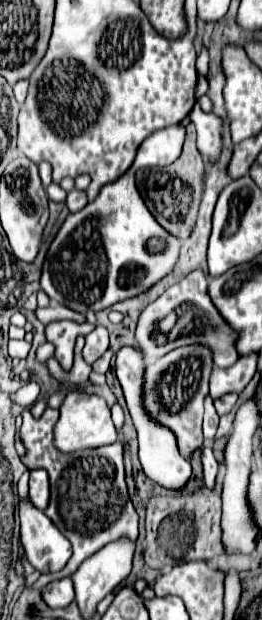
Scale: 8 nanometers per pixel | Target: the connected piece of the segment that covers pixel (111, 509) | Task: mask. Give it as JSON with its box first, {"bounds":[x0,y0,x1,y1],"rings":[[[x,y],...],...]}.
{"bounds":[20,407,138,589],"rings":[[[48,407],[40,419],[34,419],[28,409],[22,411],[24,423],[20,427],[22,441],[26,445],[26,457],[22,459],[26,467],[44,467],[50,475],[50,505],[44,511],[58,531],[72,543],[74,555],[68,565],[50,575],[40,575],[32,589],[42,589],[54,579],[64,579],[78,569],[78,565],[92,553],[102,549],[106,543],[128,535],[132,541],[138,537],[138,513],[128,497],[126,471],[124,471],[124,447],[120,441],[96,447],[80,449],[74,453],[62,453],[54,447],[54,425],[60,417],[58,409]]]}

